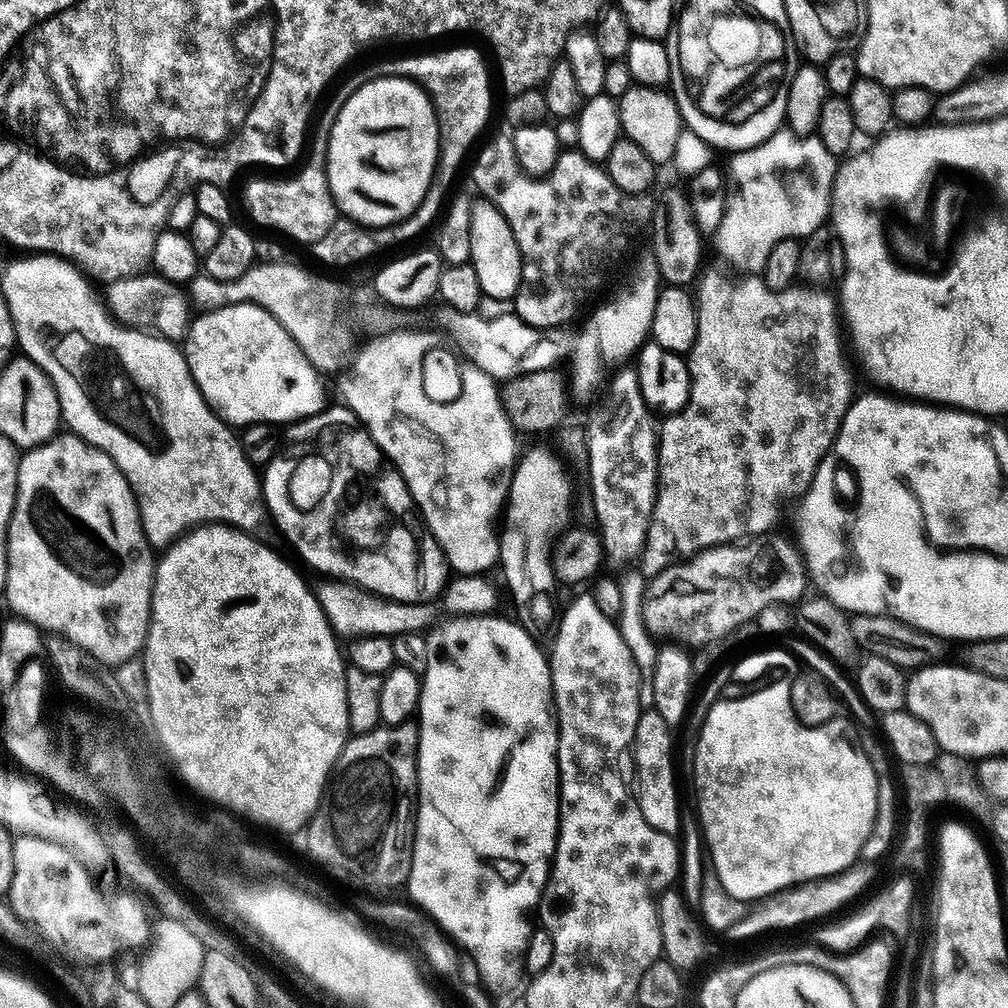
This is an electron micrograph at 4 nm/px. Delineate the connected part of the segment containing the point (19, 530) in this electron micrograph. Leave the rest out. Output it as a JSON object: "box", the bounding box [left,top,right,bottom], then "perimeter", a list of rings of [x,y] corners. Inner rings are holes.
{"box":[2,434,156,666],"perimeter":[[[57,434],[37,448],[29,448],[21,455],[18,466],[18,486],[16,487],[16,501],[12,517],[8,523],[8,573],[6,574],[6,586],[2,589],[2,596],[8,599],[8,604],[13,608],[19,619],[27,620],[34,627],[48,634],[63,636],[70,644],[76,644],[82,650],[86,650],[98,662],[115,666],[135,660],[144,651],[144,643],[148,637],[148,623],[152,613],[152,587],[156,577],[156,560],[154,549],[148,543],[146,534],[142,530],[140,511],[136,505],[136,495],[126,482],[122,470],[93,444],[88,444],[80,436],[71,434]]]}

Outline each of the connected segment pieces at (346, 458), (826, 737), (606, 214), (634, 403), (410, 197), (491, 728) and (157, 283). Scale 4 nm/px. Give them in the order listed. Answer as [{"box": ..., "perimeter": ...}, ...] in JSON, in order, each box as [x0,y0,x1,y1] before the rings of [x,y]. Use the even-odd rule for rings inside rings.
[{"box":[262,406,450,604],"perimeter":[[[347,406],[340,408],[325,407],[324,411],[316,416],[307,416],[305,420],[297,420],[287,429],[288,437],[283,437],[278,451],[272,461],[263,469],[262,487],[264,489],[264,504],[268,508],[271,523],[276,523],[276,528],[292,543],[292,548],[306,560],[316,571],[326,578],[337,580],[349,580],[368,592],[379,596],[385,596],[391,600],[401,600],[407,604],[419,604],[432,602],[443,593],[446,581],[450,576],[448,561],[444,559],[444,552],[438,546],[438,542],[432,537],[431,532],[424,526],[423,519],[418,515],[418,509],[412,502],[412,495],[398,469],[389,462],[383,450],[376,445],[374,438],[360,423],[360,419],[354,415]]]},{"box":[690,684,878,902],"perimeter":[[[776,684],[776,688],[768,688],[768,692],[760,692],[760,696],[752,696],[752,700],[747,700],[743,694],[740,694],[736,696],[736,700],[720,698],[716,701],[711,710],[709,710],[704,725],[701,727],[700,736],[696,740],[696,753],[693,755],[693,772],[690,775],[690,781],[696,787],[696,808],[694,808],[694,812],[698,817],[699,830],[702,833],[703,843],[706,845],[707,855],[709,857],[712,855],[712,862],[710,860],[711,867],[716,870],[718,878],[721,879],[724,892],[745,902],[760,900],[763,896],[772,898],[785,890],[795,889],[797,885],[804,885],[809,881],[819,881],[821,878],[832,878],[837,873],[847,873],[851,869],[851,864],[861,859],[860,851],[863,843],[866,842],[866,838],[871,834],[872,827],[875,824],[876,803],[878,802],[876,773],[858,743],[858,736],[848,736],[848,732],[844,732],[844,728],[840,728],[840,724],[828,724],[828,728],[800,728],[800,724],[796,724],[796,720],[792,720],[792,712],[788,712],[788,688],[784,688],[784,684]]]},{"box":[472,135,654,330],"perimeter":[[[511,135],[496,136],[480,153],[475,153],[476,161],[472,164],[472,184],[480,191],[479,195],[485,200],[489,200],[495,208],[500,211],[502,218],[506,218],[506,222],[510,222],[510,230],[514,230],[514,242],[518,242],[518,250],[522,258],[522,278],[520,285],[514,297],[515,315],[521,316],[525,322],[535,328],[545,330],[559,329],[559,324],[564,324],[576,311],[580,308],[580,303],[599,286],[604,280],[604,275],[619,262],[624,256],[624,251],[632,244],[632,239],[639,234],[640,231],[647,229],[652,223],[652,209],[654,200],[651,195],[637,194],[634,192],[623,192],[618,190],[618,186],[614,186],[614,182],[608,177],[607,171],[599,163],[586,159],[579,150],[564,150],[561,151],[559,158],[556,160],[556,165],[552,167],[552,171],[543,178],[528,176],[522,170],[522,166],[518,162],[514,154],[514,146],[512,145]]]},{"box":[586,366,658,560],"perimeter":[[[624,366],[608,384],[604,401],[592,412],[586,427],[586,457],[588,456],[588,480],[592,483],[592,506],[600,522],[598,528],[607,557],[611,560],[632,560],[641,555],[644,539],[648,534],[648,521],[652,517],[652,505],[656,503],[656,458],[658,455],[658,424],[648,403],[642,398],[635,367]]]},{"box":[328,76,440,230],"perimeter":[[[379,76],[376,80],[367,80],[342,106],[342,110],[336,115],[334,126],[328,135],[328,185],[332,191],[332,196],[336,200],[336,207],[341,213],[344,212],[352,220],[357,220],[357,225],[368,230],[384,228],[387,224],[396,224],[400,220],[405,220],[422,202],[426,190],[432,185],[432,178],[436,174],[436,159],[440,157],[440,127],[436,121],[436,111],[432,105],[432,100],[427,92],[414,80],[402,76]]]},{"box":[406,614,560,990],"perimeter":[[[489,614],[487,616],[448,616],[441,624],[433,623],[426,632],[426,670],[422,674],[420,681],[420,707],[418,709],[418,727],[420,729],[420,745],[416,751],[416,786],[418,789],[418,799],[416,802],[416,837],[412,843],[412,865],[408,875],[406,891],[409,892],[411,903],[416,908],[423,910],[444,930],[445,933],[463,951],[472,952],[476,959],[476,968],[480,971],[483,987],[488,990],[492,988],[512,988],[520,980],[520,975],[525,975],[526,964],[525,956],[528,950],[528,943],[534,931],[534,924],[528,921],[528,915],[533,915],[534,909],[539,905],[540,897],[544,895],[544,888],[548,884],[548,877],[552,871],[552,856],[556,852],[556,839],[560,833],[560,771],[556,755],[558,754],[558,730],[556,729],[556,714],[552,703],[552,670],[549,657],[539,648],[537,641],[532,637],[522,625],[517,624],[515,619],[508,618],[503,620],[500,614]]]},{"box":[106,274,190,341],"perimeter":[[[141,274],[125,280],[113,280],[107,285],[107,288],[106,307],[113,320],[130,328],[138,328],[141,332],[163,336],[165,340],[183,341],[190,323],[190,315],[188,316],[190,300],[181,285],[171,284],[165,276],[159,274]]]}]

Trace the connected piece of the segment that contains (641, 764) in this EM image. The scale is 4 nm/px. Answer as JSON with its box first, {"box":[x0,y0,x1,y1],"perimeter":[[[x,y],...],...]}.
{"box":[630,710,682,834],"perimeter":[[[654,710],[641,711],[638,718],[638,726],[634,730],[634,738],[632,739],[632,747],[630,749],[630,760],[632,756],[633,762],[636,763],[637,785],[635,784],[635,787],[638,789],[640,809],[642,810],[642,815],[646,817],[646,822],[650,822],[650,826],[654,826],[656,830],[676,834],[681,831],[682,809],[680,810],[680,796],[676,793],[676,774],[678,775],[678,768],[675,763],[672,765],[672,756],[674,760],[672,736],[674,736],[674,730],[664,721],[662,714],[658,714]]]}

